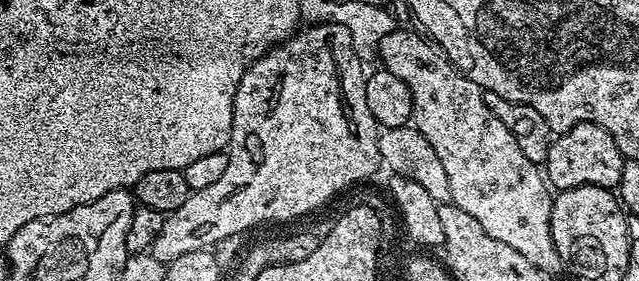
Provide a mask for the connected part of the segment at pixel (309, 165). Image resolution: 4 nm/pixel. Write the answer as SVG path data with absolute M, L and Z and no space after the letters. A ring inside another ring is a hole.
M327 23L313 24L296 31L294 36L284 40L282 44L271 48L261 58L257 58L245 70L241 82L237 86L237 94L233 98L233 130L231 131L231 143L227 152L227 165L225 174L213 182L213 186L205 186L205 190L192 192L189 198L185 198L182 206L177 206L164 219L161 226L161 234L157 234L153 253L159 261L170 262L181 258L185 254L193 254L197 250L206 248L214 249L214 244L219 244L222 240L227 240L230 236L239 236L246 228L255 228L258 224L267 224L270 220L295 220L298 216L303 216L306 212L311 212L314 208L322 206L326 200L334 198L338 192L346 190L350 184L359 184L362 180L367 180L378 168L381 168L379 159L379 133L381 130L359 130L361 124L355 122L351 114L351 106L345 96L343 88L343 72L339 72L339 64L335 60L335 52L331 46L331 34L327 34Z

